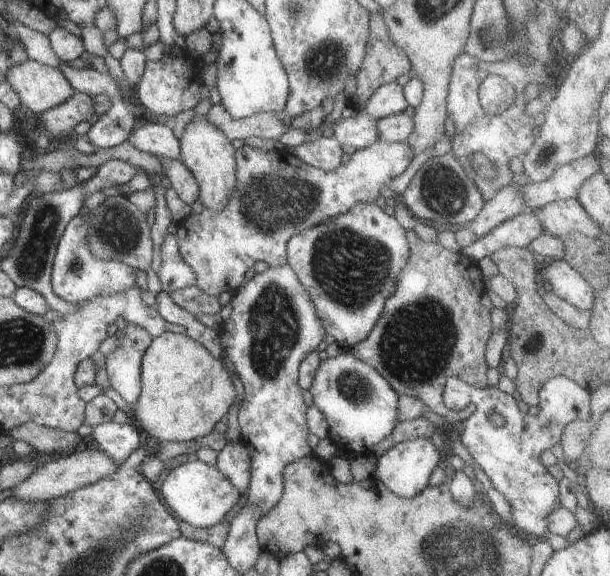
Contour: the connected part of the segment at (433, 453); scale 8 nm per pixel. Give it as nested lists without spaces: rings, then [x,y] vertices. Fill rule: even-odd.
[[[415,437],[402,443],[397,443],[389,451],[383,453],[377,462],[374,475],[376,481],[381,481],[387,489],[397,493],[398,497],[411,498],[423,491],[435,470],[440,466],[441,455],[431,439]]]

